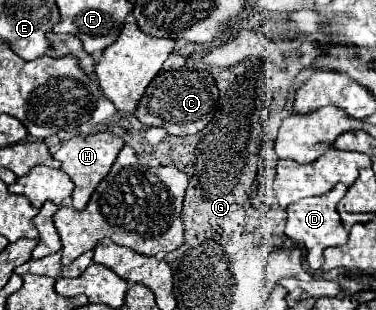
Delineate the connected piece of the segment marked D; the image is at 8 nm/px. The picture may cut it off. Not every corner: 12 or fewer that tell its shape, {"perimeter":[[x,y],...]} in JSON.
{"perimeter":[[347,185],[287,207],[285,235],[305,245],[311,269],[323,249],[347,243],[337,203]]}

